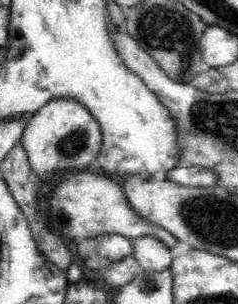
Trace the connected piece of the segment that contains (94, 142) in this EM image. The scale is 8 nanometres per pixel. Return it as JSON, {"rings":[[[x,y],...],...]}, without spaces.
{"rings":[[[53,98],[29,117],[20,140],[27,150],[31,172],[45,191],[50,177],[58,170],[87,170],[86,167],[100,152],[103,132],[100,121],[81,102],[71,98]]]}

